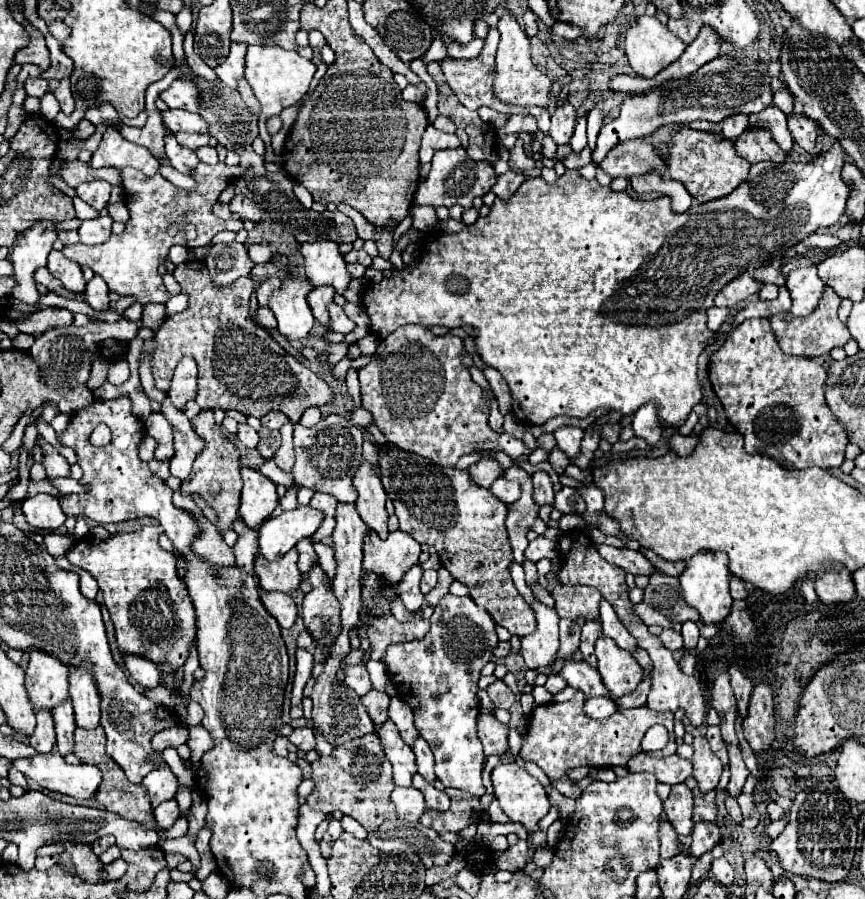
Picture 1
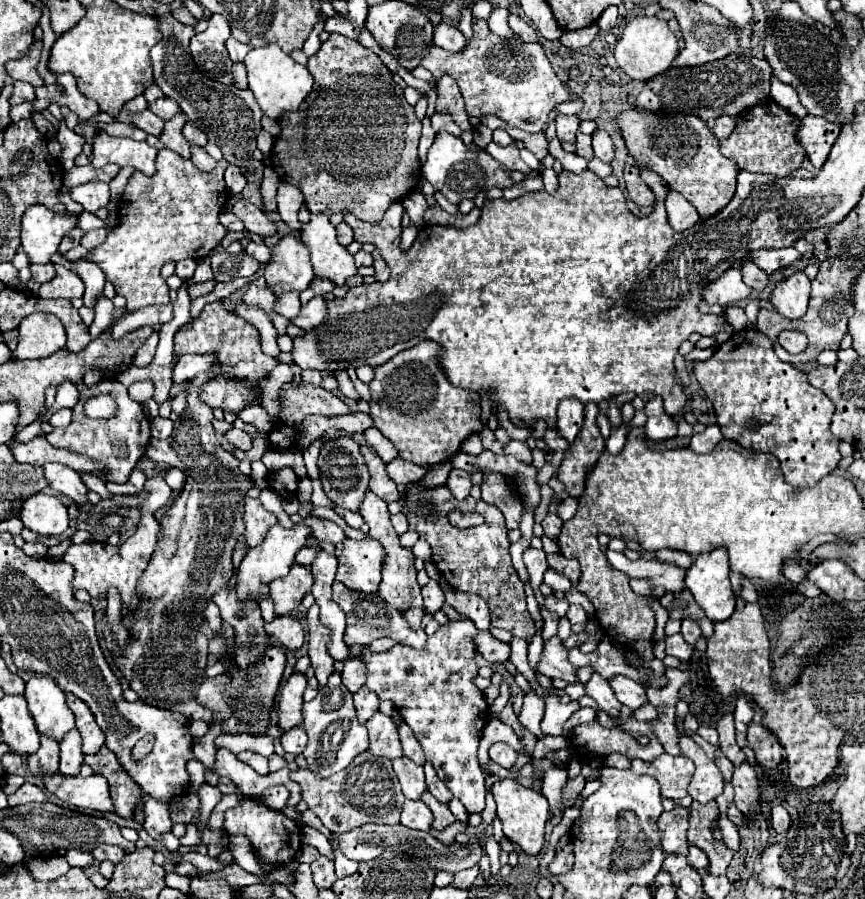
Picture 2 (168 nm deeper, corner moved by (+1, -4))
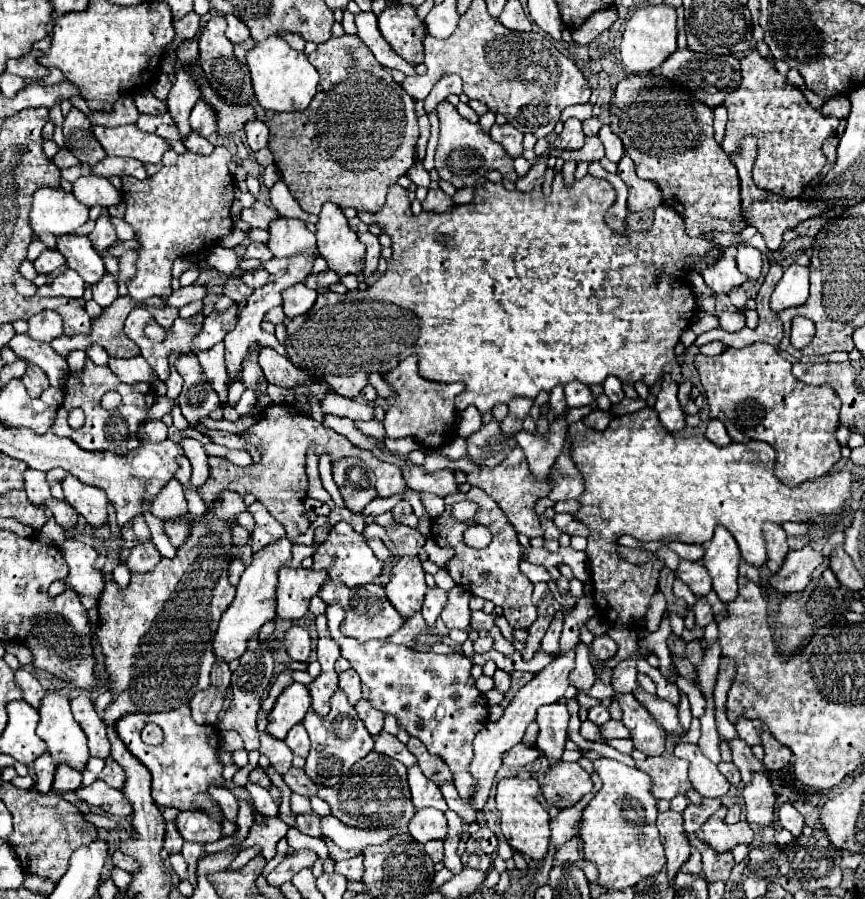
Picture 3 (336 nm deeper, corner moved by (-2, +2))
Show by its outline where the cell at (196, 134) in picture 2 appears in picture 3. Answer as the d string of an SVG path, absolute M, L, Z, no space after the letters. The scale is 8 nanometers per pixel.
M198 100L190 114L190 126L208 138L216 132L216 112L212 112L212 108L204 104L204 100Z

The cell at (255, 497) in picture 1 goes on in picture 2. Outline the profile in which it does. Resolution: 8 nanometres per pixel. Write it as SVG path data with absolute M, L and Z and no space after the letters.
M245 498L245 516L243 516L243 522L245 522L245 532L243 532L243 538L247 542L247 546L257 546L261 544L265 532L269 530L269 526L275 526L277 524L277 518L275 514L267 512L261 504L259 498Z

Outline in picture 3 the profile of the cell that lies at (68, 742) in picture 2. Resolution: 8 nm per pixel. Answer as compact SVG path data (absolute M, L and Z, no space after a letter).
M66 764L58 766L56 770L56 778L54 778L54 784L52 784L52 792L54 794L64 794L64 792L74 792L76 788L80 788L82 784L82 772L80 770L74 770Z

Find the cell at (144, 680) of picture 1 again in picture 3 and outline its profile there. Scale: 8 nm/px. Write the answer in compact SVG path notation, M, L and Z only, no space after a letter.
M120 562L120 564L114 568L112 576L114 576L114 580L116 580L120 586L126 586L128 580L130 580L130 570L128 570L128 566L126 566L124 562Z

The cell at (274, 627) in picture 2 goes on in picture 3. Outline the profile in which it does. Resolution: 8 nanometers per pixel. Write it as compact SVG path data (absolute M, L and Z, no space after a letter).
M292 626L286 632L286 640L284 640L286 652L292 660L296 662L308 662L308 656L312 652L312 640L308 636L308 632L300 626Z

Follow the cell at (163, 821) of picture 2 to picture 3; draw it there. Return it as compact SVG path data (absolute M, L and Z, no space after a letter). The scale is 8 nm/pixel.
M166 822L166 838L164 838L164 850L168 850L168 854L178 854L182 850L182 836L178 834L174 822Z

